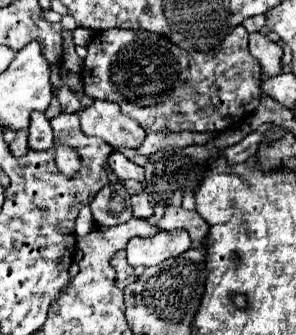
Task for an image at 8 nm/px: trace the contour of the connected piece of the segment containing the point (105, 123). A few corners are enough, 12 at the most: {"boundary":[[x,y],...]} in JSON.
{"boundary":[[114,102],[80,112],[82,132],[136,148],[146,132]]}

